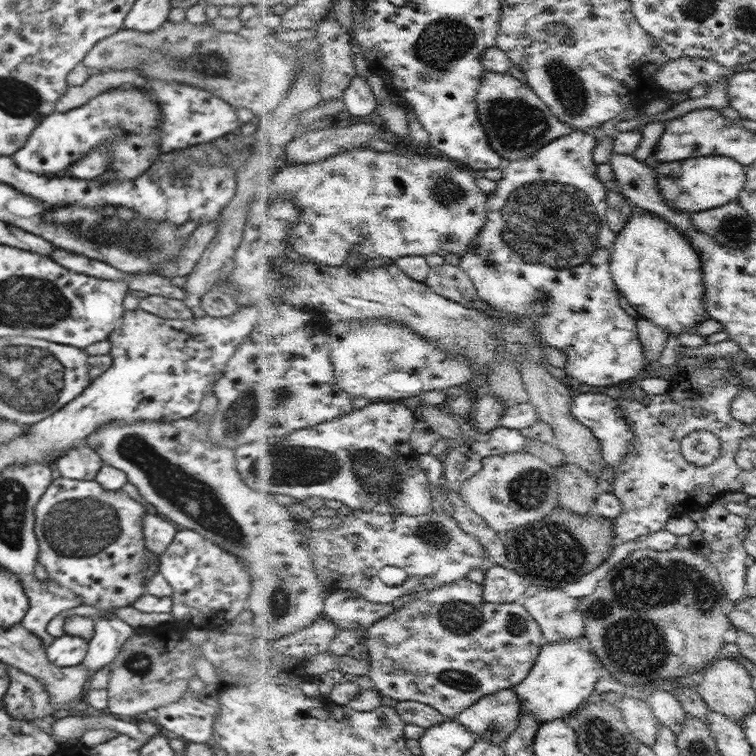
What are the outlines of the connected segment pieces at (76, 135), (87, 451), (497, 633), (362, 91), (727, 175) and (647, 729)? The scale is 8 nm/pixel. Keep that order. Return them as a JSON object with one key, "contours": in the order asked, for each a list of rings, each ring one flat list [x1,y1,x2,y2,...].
{"contours":[[[123,85,98,94,83,106,66,113,57,111,46,116,18,151,12,154,18,167,40,174,58,174,88,151,110,145,108,170,118,172,118,178,134,179,160,157,158,129,160,129,157,103,143,87]],[[84,444,70,449,54,463,60,477,71,480,95,480,96,474,105,465,100,456]],[[466,577,422,594,420,599,394,610,370,628,366,645,372,672,367,675,380,694,398,702,417,700,434,705,451,720,476,705,482,697,514,689,524,682,534,670,547,643,541,624,524,601,490,603,485,598,485,587]],[[358,76,353,80,348,91,345,94,346,110,352,118,372,116,378,111,379,100,368,80,363,76]],[[706,156,676,162,660,162,656,169,666,201,672,208,692,215,736,201,748,182,746,167,730,156]],[[624,694,620,707,632,733,648,746,655,746,660,735,661,722,658,720,649,699,635,698]]]}

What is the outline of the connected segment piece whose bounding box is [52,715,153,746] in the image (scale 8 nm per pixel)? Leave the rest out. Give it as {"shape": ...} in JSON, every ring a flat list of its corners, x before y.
{"shape":[[114,715,101,716,67,716,56,720,53,724,54,735,52,739,58,744,66,742,67,739,80,738,90,730,116,730,119,734,126,734,135,740,140,741,142,745,153,738,140,732,136,723,125,722,124,720,114,718]]}

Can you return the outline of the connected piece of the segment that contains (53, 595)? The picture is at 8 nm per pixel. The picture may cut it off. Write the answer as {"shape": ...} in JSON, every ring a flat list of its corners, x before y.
{"shape":[[34,574,16,575,29,599,29,609,21,623,28,631,38,635,47,649,54,640,53,636,46,632,48,623,64,610,80,606,82,601,77,600,74,592,60,587,50,578,46,582,41,582]]}

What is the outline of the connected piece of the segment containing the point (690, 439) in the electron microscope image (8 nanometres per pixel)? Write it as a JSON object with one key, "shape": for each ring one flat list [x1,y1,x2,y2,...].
{"shape":[[696,430,682,440,682,454,696,466,709,466,720,456,719,436,708,430]]}

